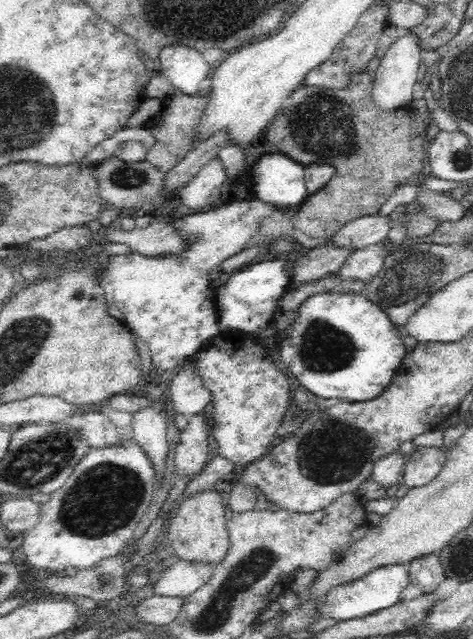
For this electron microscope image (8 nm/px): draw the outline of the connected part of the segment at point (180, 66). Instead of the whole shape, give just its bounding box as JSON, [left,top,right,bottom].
[158,45,209,95]

